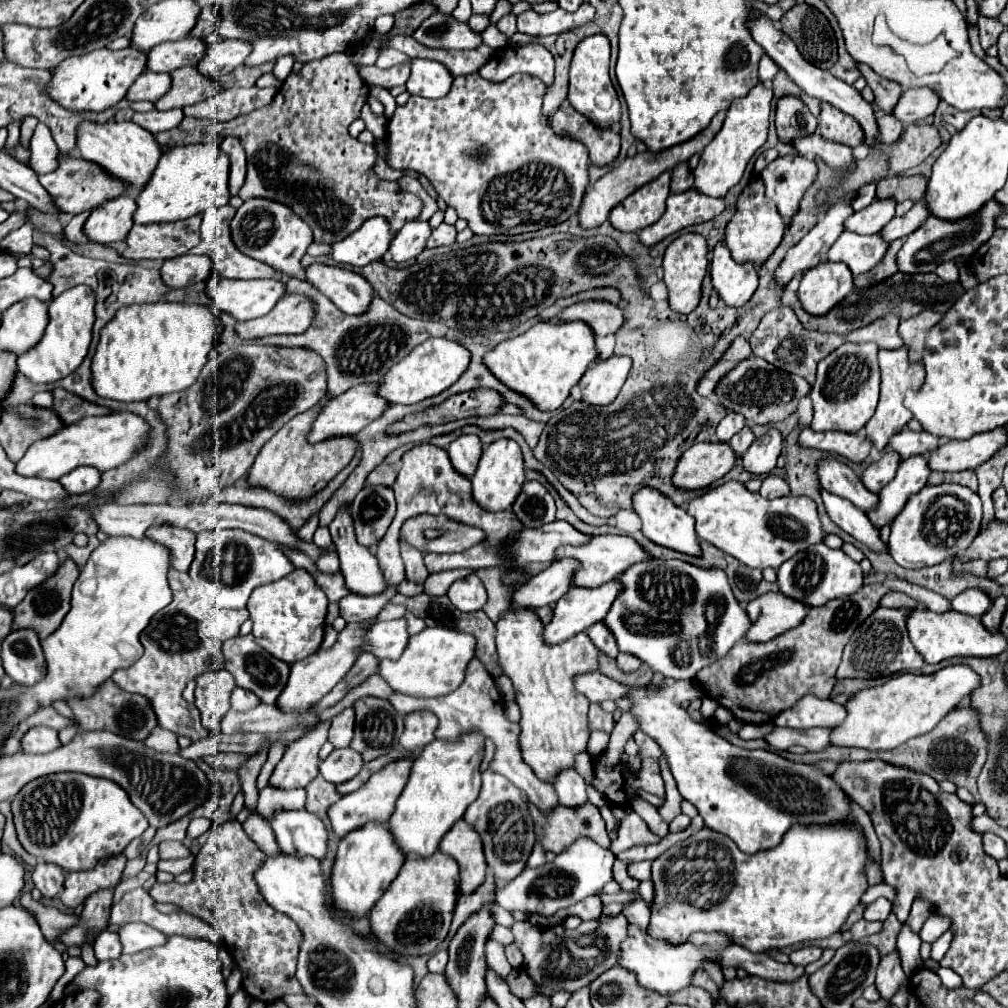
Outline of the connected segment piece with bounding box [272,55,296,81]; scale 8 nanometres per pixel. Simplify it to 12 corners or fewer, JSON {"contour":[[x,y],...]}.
{"contour":[[280,57],[274,65],[274,75],[284,81],[292,67],[294,57]]}

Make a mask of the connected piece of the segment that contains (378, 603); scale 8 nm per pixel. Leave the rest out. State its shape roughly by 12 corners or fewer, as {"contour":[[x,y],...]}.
{"contour":[[388,585],[378,595],[346,595],[340,615],[366,621],[378,615],[398,593]]}

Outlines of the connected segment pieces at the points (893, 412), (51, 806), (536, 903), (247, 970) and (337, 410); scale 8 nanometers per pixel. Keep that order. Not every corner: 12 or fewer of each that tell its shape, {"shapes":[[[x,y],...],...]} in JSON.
{"shapes":[[[906,347],[880,349],[880,401],[864,433],[878,451],[912,419],[908,391],[924,365]],[[26,783],[24,849],[66,873],[122,853],[148,827],[118,783]],[[590,837],[496,889],[508,911],[552,917],[612,881]],[[218,825],[158,903],[210,923],[250,997],[304,993],[302,931],[254,881],[264,853]],[[378,383],[332,397],[308,435],[310,443],[356,435],[382,417],[388,401]]]}

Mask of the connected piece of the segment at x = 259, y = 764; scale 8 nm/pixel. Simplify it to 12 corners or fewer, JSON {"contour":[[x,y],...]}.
{"contour":[[268,749],[252,755],[238,769],[251,812],[259,792],[257,777],[268,757]]}

